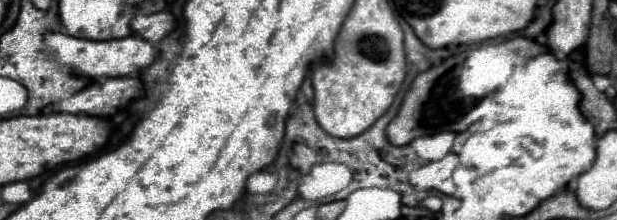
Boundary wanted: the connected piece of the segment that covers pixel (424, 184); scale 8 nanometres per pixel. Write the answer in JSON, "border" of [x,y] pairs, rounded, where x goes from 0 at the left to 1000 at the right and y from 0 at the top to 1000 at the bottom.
{"border":[[[726,695],[713,732],[700,732],[687,759],[677,759],[665,786],[665,823],[674,859],[707,859],[720,886],[733,886],[739,868],[739,832],[733,823],[733,786],[749,750],[739,695]]]}

